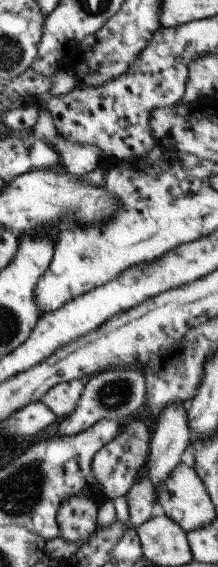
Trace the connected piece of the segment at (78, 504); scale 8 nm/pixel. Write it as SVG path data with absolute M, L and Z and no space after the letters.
M80 492L78 496L66 498L56 514L60 536L73 543L84 544L97 529L98 505L90 494Z

